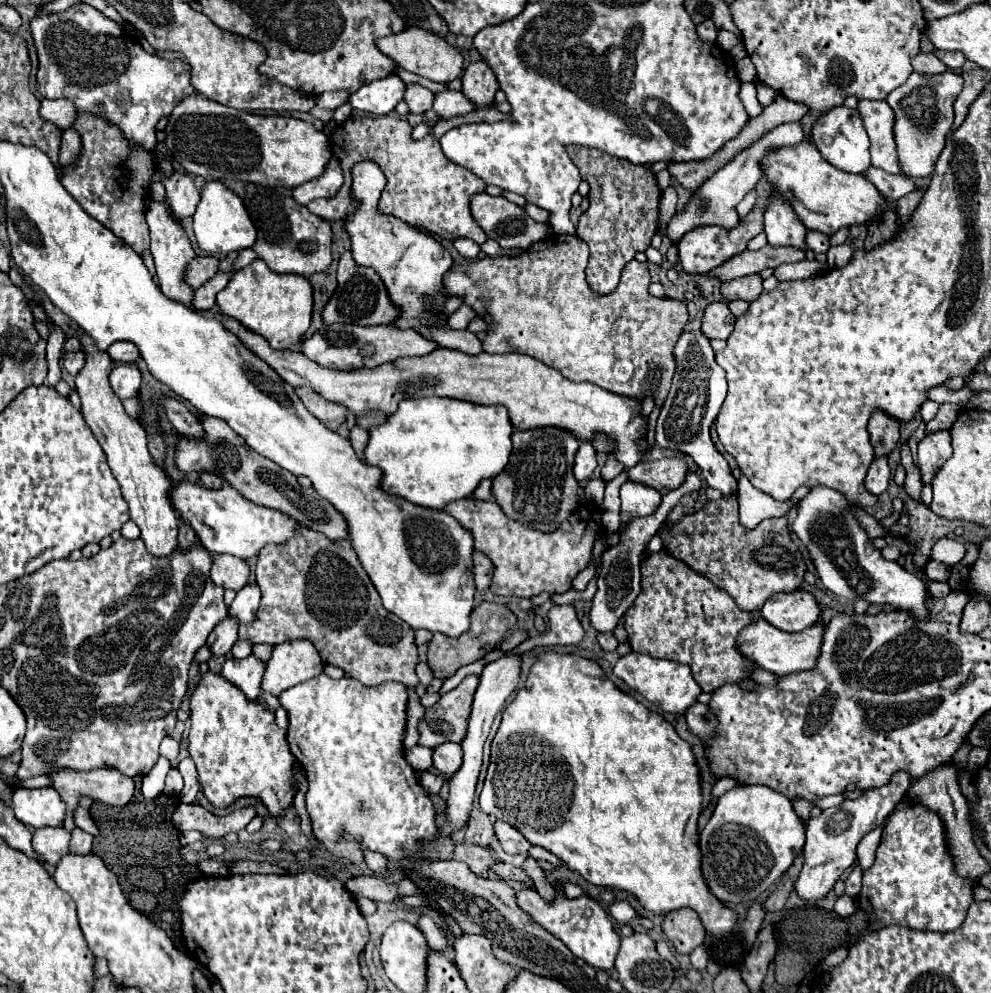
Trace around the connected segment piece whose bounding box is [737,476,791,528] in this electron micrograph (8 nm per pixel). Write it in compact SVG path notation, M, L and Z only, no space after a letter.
M745 476L739 478L737 502L739 502L739 522L745 528L755 528L765 518L785 516L787 510L791 508L791 502L777 502L775 498L751 486Z

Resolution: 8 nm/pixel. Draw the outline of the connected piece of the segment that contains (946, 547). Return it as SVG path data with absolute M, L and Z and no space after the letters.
M941 538L935 546L933 546L933 560L939 560L947 566L955 566L963 556L965 556L967 548L963 542L959 540L951 540L951 538Z

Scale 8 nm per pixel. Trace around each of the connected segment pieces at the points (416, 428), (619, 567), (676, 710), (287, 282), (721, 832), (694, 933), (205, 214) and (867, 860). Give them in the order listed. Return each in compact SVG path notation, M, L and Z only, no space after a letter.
M409 398L401 400L399 408L385 418L383 424L369 430L369 442L365 446L365 462L379 466L383 478L379 482L383 492L401 496L417 506L441 510L443 504L467 498L479 486L483 478L495 478L509 460L511 454L511 420L503 406L475 406L453 398Z
M689 472L685 482L683 482L683 488L677 488L677 490L665 494L663 500L661 500L661 506L657 508L655 514L651 514L647 518L635 518L631 524L627 524L623 528L623 534L621 534L621 544L603 552L603 568L601 568L599 578L597 578L597 594L593 598L593 604L591 604L591 610L589 610L591 624L595 626L597 632L611 632L617 626L619 618L631 608L631 604L635 602L635 598L641 592L639 564L641 564L641 558L643 558L641 552L643 552L645 544L653 538L655 532L659 532L659 528L663 526L663 522L667 518L667 512L679 502L679 498L687 492L697 492L699 488L701 488L701 478L697 476L697 472Z
M629 652L629 654L621 656L619 662L615 664L613 672L627 686L631 686L639 694L643 694L649 702L653 702L653 704L657 702L665 712L671 712L671 714L683 714L691 704L697 702L697 696L701 694L701 688L693 680L691 670L689 670L687 664L669 662L669 660L657 660L657 658L651 658L647 654Z
M255 260L233 274L229 284L217 294L217 306L223 316L261 334L271 348L285 350L297 344L311 324L313 290L307 278L297 274L277 274L263 260Z
M735 786L733 790L725 792L715 810L709 818L705 830L699 836L699 850L701 850L701 874L705 884L709 886L711 894L717 896L723 904L739 904L739 902L753 902L761 894L765 894L775 880L793 864L795 856L803 850L805 844L805 824L795 814L791 800L781 792L775 792L767 786Z
M691 908L669 912L663 920L663 932L681 954L691 954L691 950L707 940L705 928Z
M207 182L201 192L201 202L193 216L197 246L209 254L229 254L251 248L257 242L257 230L243 206L243 200L225 188L221 182Z
M885 824L877 826L873 832L869 832L857 846L857 858L859 858L859 866L863 868L863 872L867 868L873 866L873 860L875 860L875 850L879 846L879 840L881 840L881 830L885 828Z

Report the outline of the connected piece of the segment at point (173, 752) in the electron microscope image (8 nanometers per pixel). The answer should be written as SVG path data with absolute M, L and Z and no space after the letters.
M167 736L167 738L161 742L161 756L167 758L167 760L175 760L177 754L179 754L179 742L175 742L173 738Z

